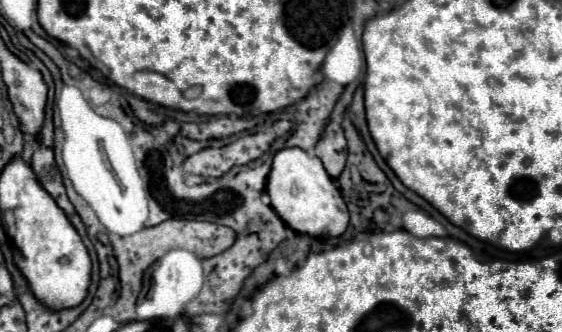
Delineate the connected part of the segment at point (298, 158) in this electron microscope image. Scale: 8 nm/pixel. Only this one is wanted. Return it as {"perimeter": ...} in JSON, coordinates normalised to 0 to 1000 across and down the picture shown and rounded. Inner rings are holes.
{"perimeter":[[[502,446],[488,464],[484,512],[477,524],[473,578],[484,596],[491,645],[527,699],[580,717],[605,711],[619,681],[619,627],[594,542],[577,512],[569,476],[537,446]]]}

